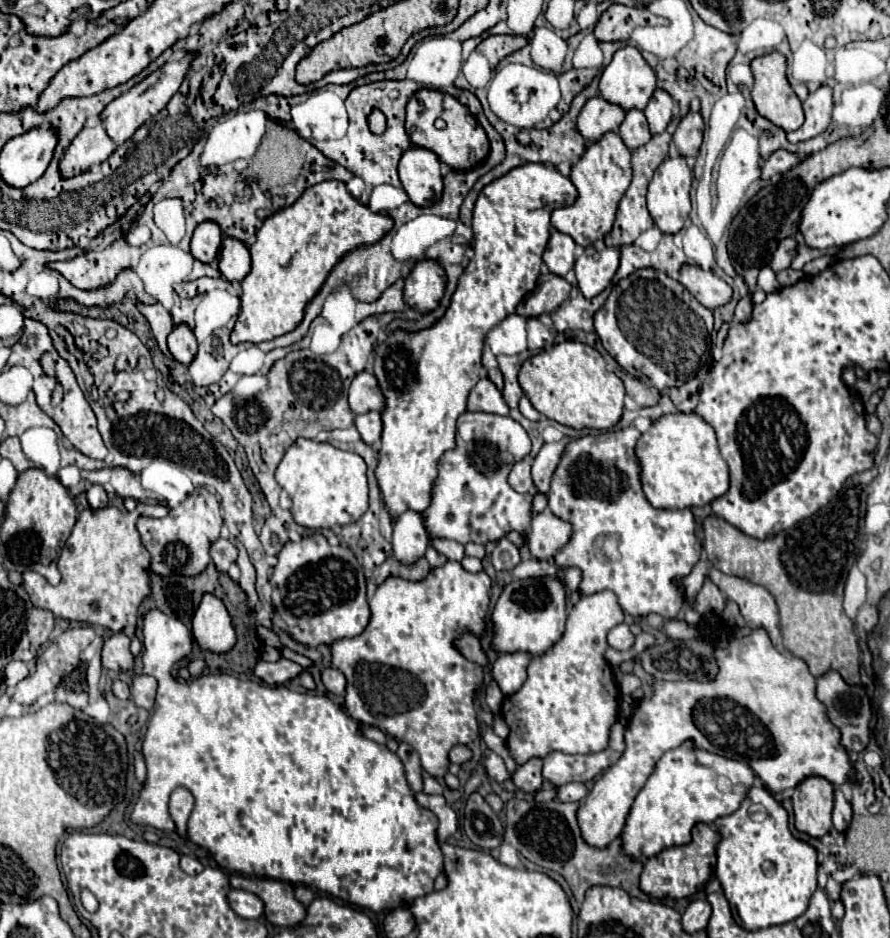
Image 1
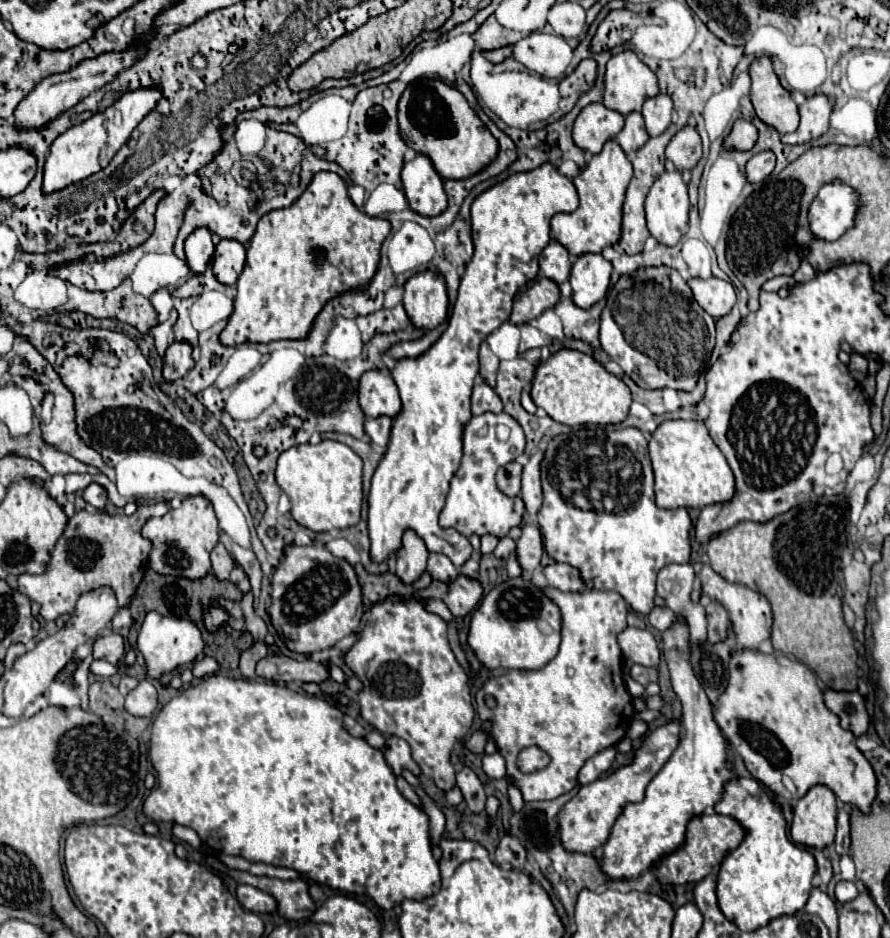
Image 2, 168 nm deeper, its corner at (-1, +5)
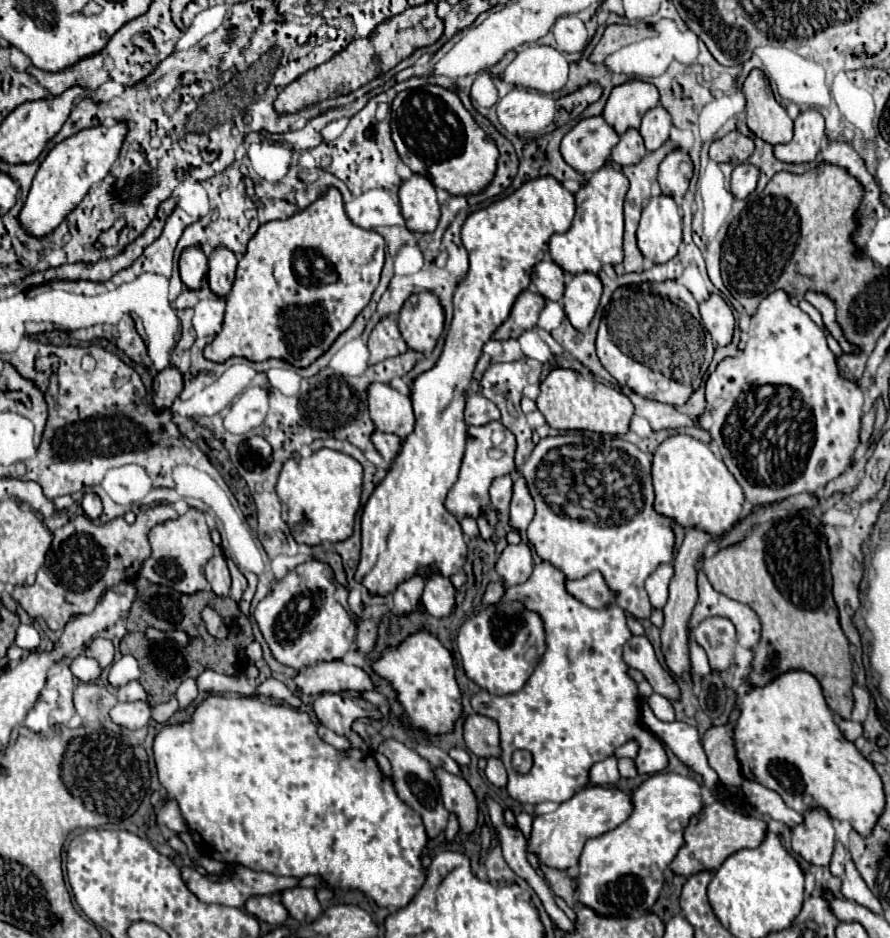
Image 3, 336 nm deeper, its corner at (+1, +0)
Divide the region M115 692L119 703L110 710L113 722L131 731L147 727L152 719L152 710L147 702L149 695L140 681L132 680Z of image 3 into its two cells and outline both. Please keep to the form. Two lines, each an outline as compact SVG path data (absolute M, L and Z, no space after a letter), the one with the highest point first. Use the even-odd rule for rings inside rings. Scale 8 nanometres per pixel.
M132 680L118 687L115 690L119 703L121 702L134 702L134 701L147 701L149 698L148 693L141 686L140 681Z
M147 701L121 702L110 710L109 716L116 725L133 731L147 727L152 710Z

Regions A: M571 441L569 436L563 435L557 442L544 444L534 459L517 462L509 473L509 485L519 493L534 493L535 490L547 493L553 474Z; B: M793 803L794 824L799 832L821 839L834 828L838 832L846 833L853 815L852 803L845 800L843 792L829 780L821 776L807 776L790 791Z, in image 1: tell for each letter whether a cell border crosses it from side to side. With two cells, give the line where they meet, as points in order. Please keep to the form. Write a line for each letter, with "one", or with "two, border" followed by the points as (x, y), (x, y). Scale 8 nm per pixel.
A: two, border (531, 460), (530, 473), (535, 489)
B: two, border (835, 787), (831, 810), (833, 827)

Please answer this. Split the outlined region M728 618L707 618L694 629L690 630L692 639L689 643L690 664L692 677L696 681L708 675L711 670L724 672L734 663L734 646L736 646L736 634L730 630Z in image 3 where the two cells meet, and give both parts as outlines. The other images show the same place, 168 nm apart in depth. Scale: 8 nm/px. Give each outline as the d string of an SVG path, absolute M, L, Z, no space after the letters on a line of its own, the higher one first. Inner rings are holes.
M707 618L694 629L690 637L705 650L711 670L724 672L734 663L736 634L730 630L728 618Z
M691 641L689 643L689 652L690 652L690 664L692 670L692 677L696 681L700 681L701 678L708 675L711 671L711 667L708 661L708 657L702 646L696 641Z

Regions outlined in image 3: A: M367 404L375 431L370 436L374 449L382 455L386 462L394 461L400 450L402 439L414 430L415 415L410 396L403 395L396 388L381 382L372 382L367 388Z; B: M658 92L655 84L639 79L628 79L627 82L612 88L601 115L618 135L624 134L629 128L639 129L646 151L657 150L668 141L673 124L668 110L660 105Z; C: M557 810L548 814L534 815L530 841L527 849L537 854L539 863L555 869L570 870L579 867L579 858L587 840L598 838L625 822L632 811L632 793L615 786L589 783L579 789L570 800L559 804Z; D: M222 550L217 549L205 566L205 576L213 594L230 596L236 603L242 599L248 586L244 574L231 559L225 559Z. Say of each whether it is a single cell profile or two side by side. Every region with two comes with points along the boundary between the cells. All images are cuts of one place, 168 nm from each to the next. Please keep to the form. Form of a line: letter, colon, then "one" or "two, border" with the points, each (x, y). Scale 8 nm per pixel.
A: two, border (375, 430), (395, 433), (403, 438)
B: two, border (659, 105), (652, 107), (641, 118), (639, 128)
C: one
D: two, border (227, 559), (226, 565), (230, 575), (230, 595)

